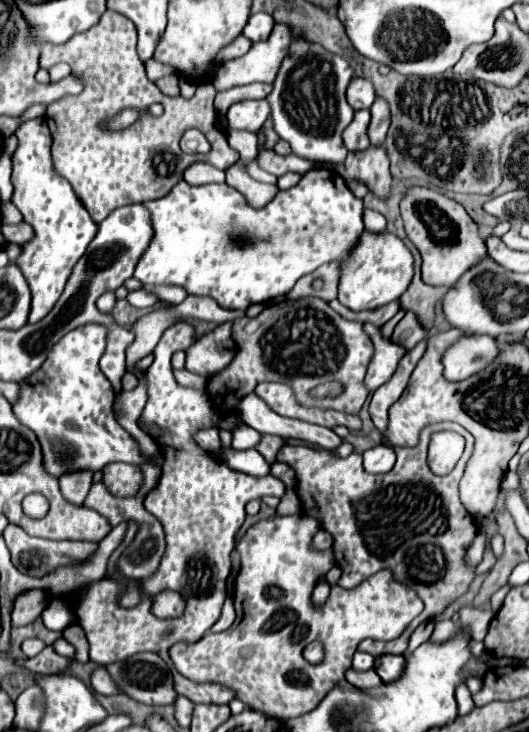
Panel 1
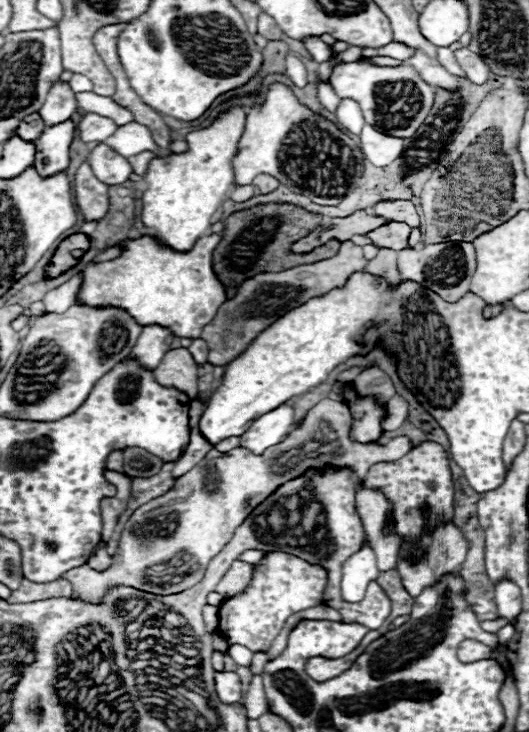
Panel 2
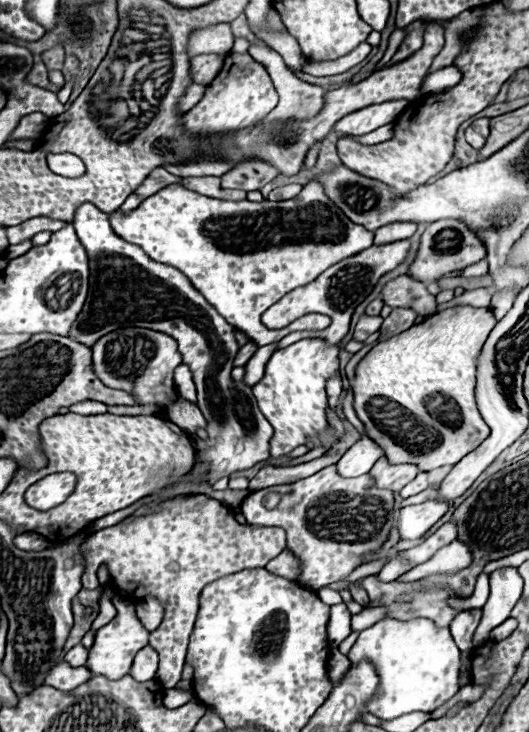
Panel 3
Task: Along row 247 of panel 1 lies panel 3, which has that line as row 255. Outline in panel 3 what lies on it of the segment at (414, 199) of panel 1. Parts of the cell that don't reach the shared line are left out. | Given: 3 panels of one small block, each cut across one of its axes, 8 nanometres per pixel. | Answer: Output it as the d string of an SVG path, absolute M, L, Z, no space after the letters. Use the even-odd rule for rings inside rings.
M432 222L420 238L420 248L414 262L410 264L408 276L420 282L436 282L444 274L462 270L470 264L480 262L482 258L486 258L486 248L482 246L482 242L478 242L478 238L474 238L474 234L470 234L470 230L466 230L466 226L462 226L462 222Z

